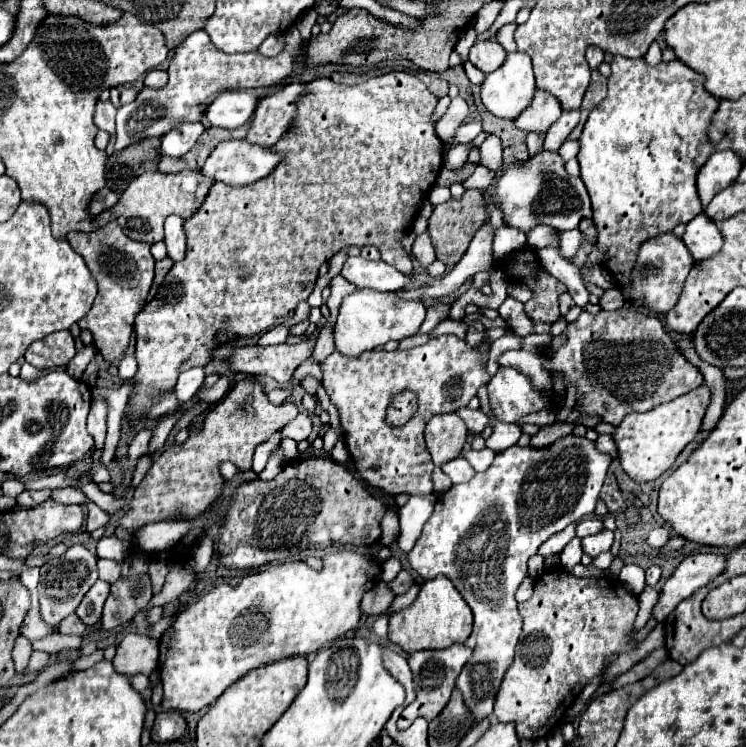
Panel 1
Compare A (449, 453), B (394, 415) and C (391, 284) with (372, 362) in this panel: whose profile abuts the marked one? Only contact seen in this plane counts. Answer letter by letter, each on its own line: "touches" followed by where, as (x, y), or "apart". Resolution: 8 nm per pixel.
A: touches (424, 436)
B: touches (409, 417)
C: apart

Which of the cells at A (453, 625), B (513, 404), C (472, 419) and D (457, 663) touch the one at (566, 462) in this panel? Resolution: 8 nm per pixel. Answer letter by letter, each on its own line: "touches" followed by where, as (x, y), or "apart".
A: touches (461, 596)
B: apart
C: apart
D: touches (465, 663)

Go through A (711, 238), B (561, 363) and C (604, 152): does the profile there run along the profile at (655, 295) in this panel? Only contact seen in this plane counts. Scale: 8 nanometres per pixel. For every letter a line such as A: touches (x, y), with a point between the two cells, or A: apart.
A: touches (688, 251)
B: touches (650, 312)
C: touches (637, 253)

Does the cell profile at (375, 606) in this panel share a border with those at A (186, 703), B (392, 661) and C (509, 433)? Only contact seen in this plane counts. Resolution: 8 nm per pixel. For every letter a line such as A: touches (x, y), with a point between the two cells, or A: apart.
A: touches (363, 597)
B: apart
C: apart

